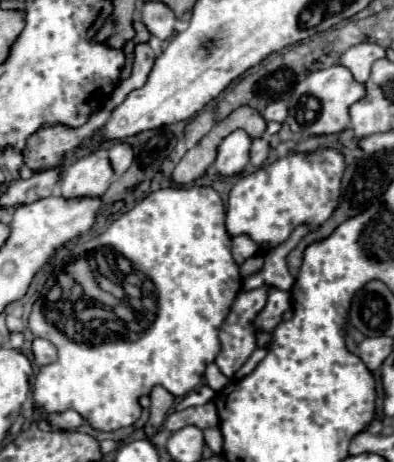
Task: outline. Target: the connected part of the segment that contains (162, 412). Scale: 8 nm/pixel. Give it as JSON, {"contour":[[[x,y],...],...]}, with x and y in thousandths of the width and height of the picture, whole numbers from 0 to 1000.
{"contour":[[[388,838],[383,851],[378,851],[378,864],[383,864],[383,881],[378,881],[383,898],[378,898],[378,911],[368,916],[368,937],[378,946],[388,946],[404,933],[404,924],[409,924],[419,898],[429,894],[429,885],[439,881],[444,859],[419,838]]]}

